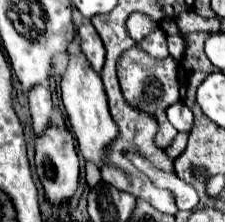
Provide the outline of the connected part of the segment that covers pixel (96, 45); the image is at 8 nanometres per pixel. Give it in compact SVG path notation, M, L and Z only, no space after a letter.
M83 19L83 25L79 27L79 37L81 37L81 51L87 57L89 65L93 67L93 71L101 73L103 63L105 63L105 49L103 49L101 37L97 35L89 19Z

